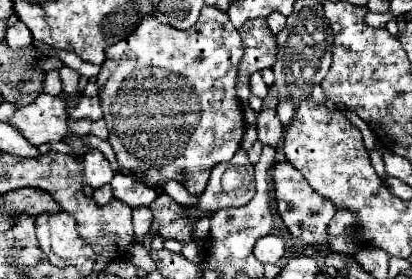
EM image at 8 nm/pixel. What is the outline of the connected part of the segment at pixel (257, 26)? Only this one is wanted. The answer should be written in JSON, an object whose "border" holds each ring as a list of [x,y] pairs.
{"border":[[[265,18],[247,20],[241,26],[241,42],[243,42],[243,58],[239,62],[239,74],[237,74],[237,96],[243,104],[247,104],[249,98],[249,76],[257,70],[271,68],[275,64],[277,54],[277,42],[271,30],[267,28]]]}

